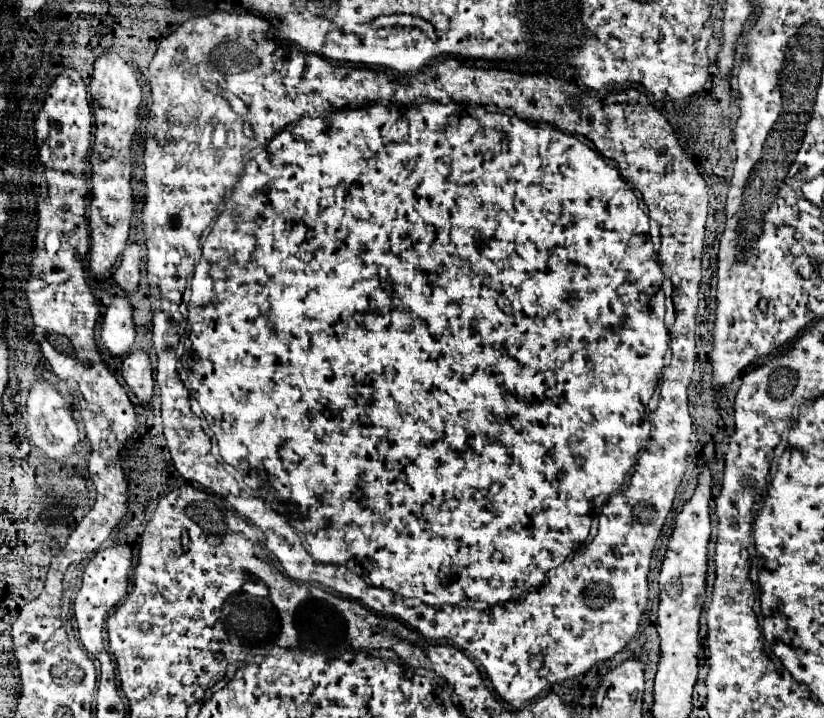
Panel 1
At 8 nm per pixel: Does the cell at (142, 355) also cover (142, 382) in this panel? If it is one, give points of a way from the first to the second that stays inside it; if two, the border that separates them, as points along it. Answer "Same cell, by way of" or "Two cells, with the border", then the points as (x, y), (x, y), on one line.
Same cell, by way of (139, 369)

